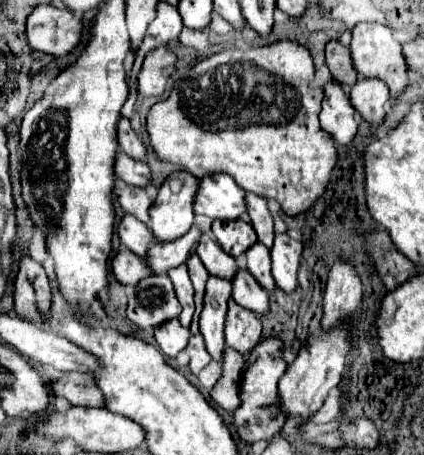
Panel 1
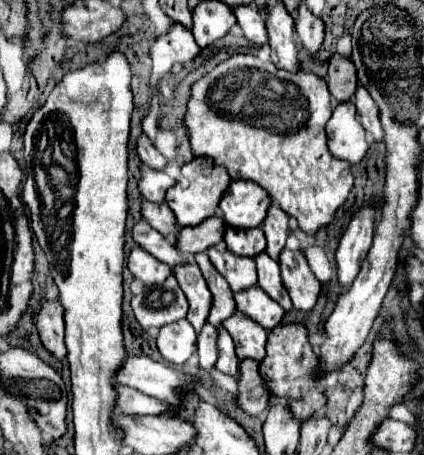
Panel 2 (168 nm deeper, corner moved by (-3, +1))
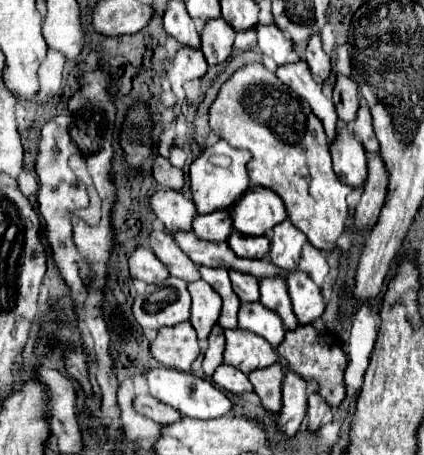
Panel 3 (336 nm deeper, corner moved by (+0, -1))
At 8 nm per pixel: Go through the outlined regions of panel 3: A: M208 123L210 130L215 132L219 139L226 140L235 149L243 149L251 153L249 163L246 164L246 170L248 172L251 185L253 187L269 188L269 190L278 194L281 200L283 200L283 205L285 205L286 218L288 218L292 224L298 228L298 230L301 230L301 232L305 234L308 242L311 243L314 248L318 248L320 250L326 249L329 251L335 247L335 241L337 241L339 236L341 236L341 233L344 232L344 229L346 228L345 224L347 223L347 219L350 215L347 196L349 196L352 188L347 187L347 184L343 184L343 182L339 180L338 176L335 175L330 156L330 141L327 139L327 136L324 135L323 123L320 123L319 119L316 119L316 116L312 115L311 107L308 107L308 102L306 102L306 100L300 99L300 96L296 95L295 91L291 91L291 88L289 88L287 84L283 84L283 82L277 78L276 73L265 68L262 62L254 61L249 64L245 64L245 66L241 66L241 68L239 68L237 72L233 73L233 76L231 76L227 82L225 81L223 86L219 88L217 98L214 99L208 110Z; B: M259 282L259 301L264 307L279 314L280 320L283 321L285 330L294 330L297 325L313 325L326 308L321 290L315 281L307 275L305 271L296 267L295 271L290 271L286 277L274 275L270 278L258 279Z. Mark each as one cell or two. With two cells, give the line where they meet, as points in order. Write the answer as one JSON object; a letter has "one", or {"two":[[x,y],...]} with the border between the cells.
{"A":"one","B":{"two":[[285,278],[292,312],[300,322]]}}

